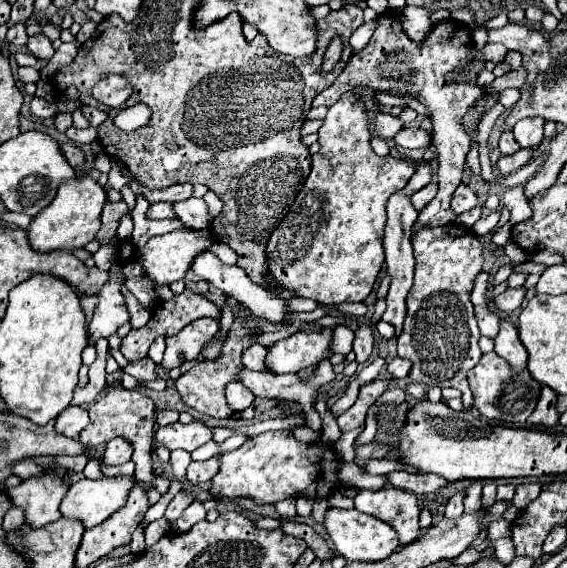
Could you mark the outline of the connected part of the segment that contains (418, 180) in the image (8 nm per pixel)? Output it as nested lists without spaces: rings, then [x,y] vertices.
[[[417,160],[415,162],[415,174],[413,178],[409,180],[409,184],[395,192],[389,202],[387,202],[387,228],[385,228],[385,238],[383,238],[383,246],[385,246],[385,264],[387,264],[387,272],[391,274],[391,288],[389,288],[389,294],[387,294],[387,310],[383,314],[381,320],[389,322],[391,326],[395,326],[395,336],[397,338],[401,334],[401,328],[403,328],[403,320],[405,320],[405,314],[407,314],[407,306],[405,306],[405,298],[409,294],[409,288],[413,284],[413,266],[415,266],[415,260],[413,260],[413,246],[411,246],[411,224],[417,220],[417,210],[413,208],[411,204],[411,196],[421,190],[433,176],[433,170],[429,166],[429,162],[425,160]]]

